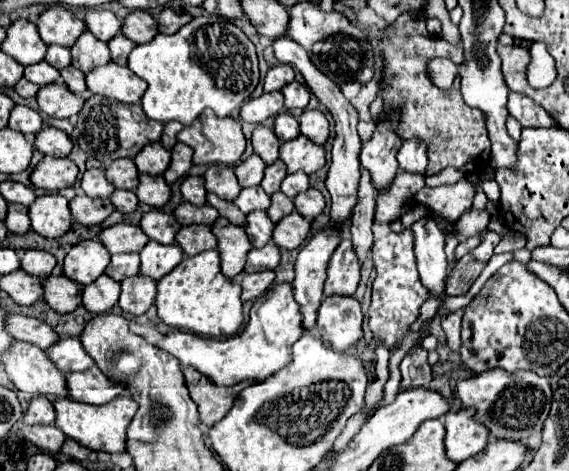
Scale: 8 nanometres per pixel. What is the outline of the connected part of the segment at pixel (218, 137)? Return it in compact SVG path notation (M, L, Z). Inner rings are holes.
M205 110L191 126L177 136L179 142L193 148L193 164L237 164L245 152L245 134L233 118L219 118Z

